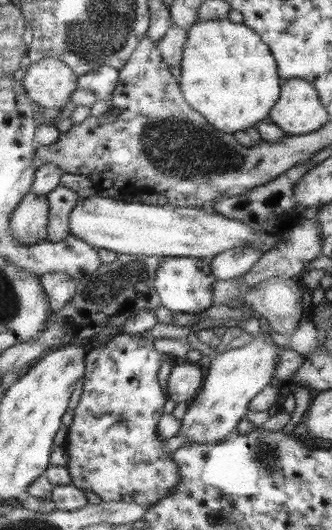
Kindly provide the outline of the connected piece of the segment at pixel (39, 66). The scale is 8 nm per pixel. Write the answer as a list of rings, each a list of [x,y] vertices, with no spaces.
[[[55,57],[33,62],[26,74],[21,75],[33,101],[43,107],[59,109],[69,105],[80,87],[80,78],[68,62]]]

